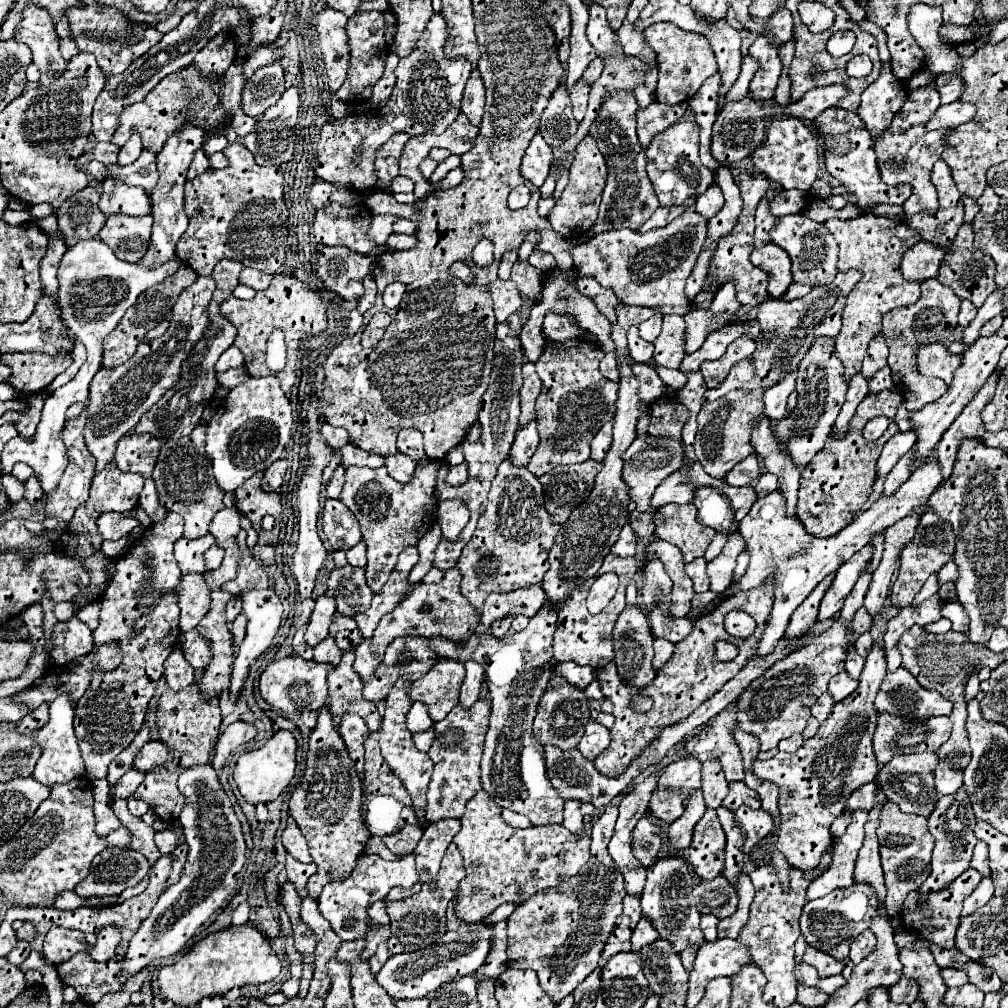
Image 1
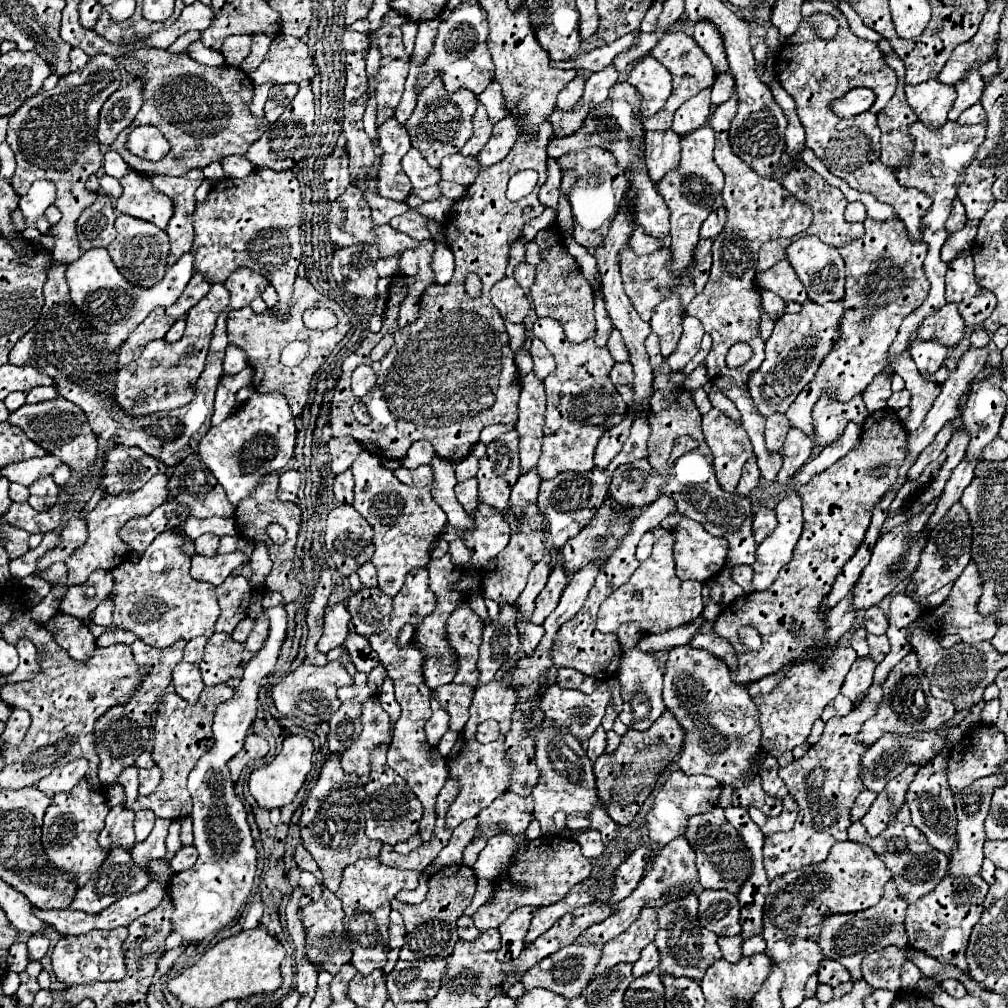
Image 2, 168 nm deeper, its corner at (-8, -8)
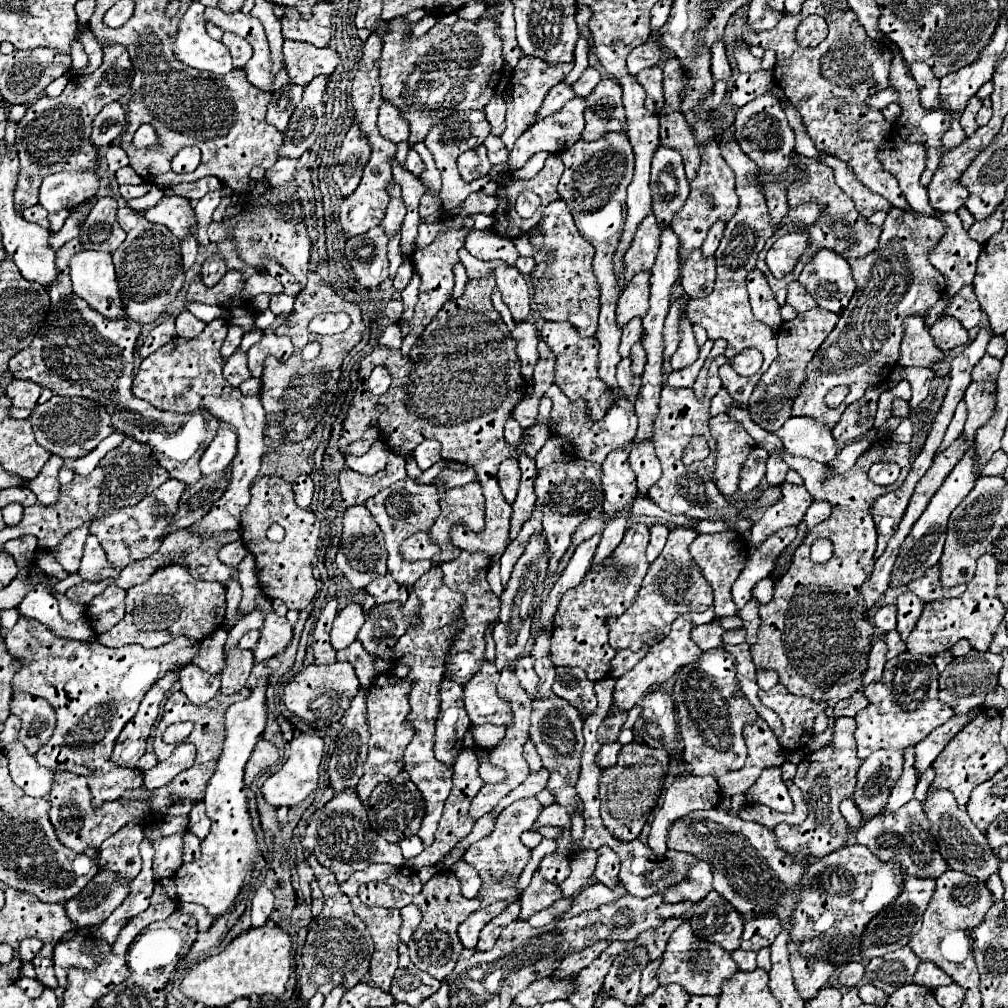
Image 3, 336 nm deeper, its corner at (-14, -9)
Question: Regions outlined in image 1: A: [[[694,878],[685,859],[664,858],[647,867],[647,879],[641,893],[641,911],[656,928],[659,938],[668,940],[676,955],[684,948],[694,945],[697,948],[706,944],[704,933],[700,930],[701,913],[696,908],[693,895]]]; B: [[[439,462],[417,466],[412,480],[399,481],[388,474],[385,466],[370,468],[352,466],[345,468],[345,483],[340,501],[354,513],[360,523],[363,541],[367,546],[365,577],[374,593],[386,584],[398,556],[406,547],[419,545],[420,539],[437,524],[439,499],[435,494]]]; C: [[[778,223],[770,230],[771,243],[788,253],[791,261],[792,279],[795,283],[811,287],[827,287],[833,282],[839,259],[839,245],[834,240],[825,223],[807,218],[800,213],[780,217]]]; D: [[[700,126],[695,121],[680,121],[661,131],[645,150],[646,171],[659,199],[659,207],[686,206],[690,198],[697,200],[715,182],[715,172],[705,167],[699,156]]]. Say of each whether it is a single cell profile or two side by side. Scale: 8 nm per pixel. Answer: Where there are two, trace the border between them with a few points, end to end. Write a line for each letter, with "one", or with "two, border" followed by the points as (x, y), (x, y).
A: one
B: one
C: one
D: one

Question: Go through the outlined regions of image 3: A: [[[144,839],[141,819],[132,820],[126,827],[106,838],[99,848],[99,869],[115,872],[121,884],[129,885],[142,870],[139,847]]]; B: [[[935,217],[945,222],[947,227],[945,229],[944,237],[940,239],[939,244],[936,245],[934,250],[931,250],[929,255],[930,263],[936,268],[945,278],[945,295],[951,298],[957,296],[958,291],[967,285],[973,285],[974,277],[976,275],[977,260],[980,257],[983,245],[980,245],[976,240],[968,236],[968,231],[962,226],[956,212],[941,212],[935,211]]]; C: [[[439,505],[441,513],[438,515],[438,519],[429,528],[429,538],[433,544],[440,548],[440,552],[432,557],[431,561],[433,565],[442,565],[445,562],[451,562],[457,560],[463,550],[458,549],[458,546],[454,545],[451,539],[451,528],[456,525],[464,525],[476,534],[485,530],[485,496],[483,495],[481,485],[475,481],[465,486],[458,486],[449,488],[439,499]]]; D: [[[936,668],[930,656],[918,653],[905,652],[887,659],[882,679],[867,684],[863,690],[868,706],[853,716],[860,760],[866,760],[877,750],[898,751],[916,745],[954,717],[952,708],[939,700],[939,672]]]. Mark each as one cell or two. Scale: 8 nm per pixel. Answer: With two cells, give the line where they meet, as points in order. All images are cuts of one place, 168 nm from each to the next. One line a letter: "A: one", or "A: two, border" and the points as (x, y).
A: one
B: one
C: one
D: one

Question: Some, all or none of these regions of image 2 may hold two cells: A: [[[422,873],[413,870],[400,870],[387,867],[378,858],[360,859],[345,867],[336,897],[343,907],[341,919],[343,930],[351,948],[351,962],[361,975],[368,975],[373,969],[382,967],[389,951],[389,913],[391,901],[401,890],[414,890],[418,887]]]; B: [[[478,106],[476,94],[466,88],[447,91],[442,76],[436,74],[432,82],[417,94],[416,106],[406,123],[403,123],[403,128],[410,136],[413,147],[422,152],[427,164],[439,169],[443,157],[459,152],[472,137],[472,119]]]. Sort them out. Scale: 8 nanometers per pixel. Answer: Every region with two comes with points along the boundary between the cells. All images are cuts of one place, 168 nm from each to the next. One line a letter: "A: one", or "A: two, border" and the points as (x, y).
A: one
B: one

